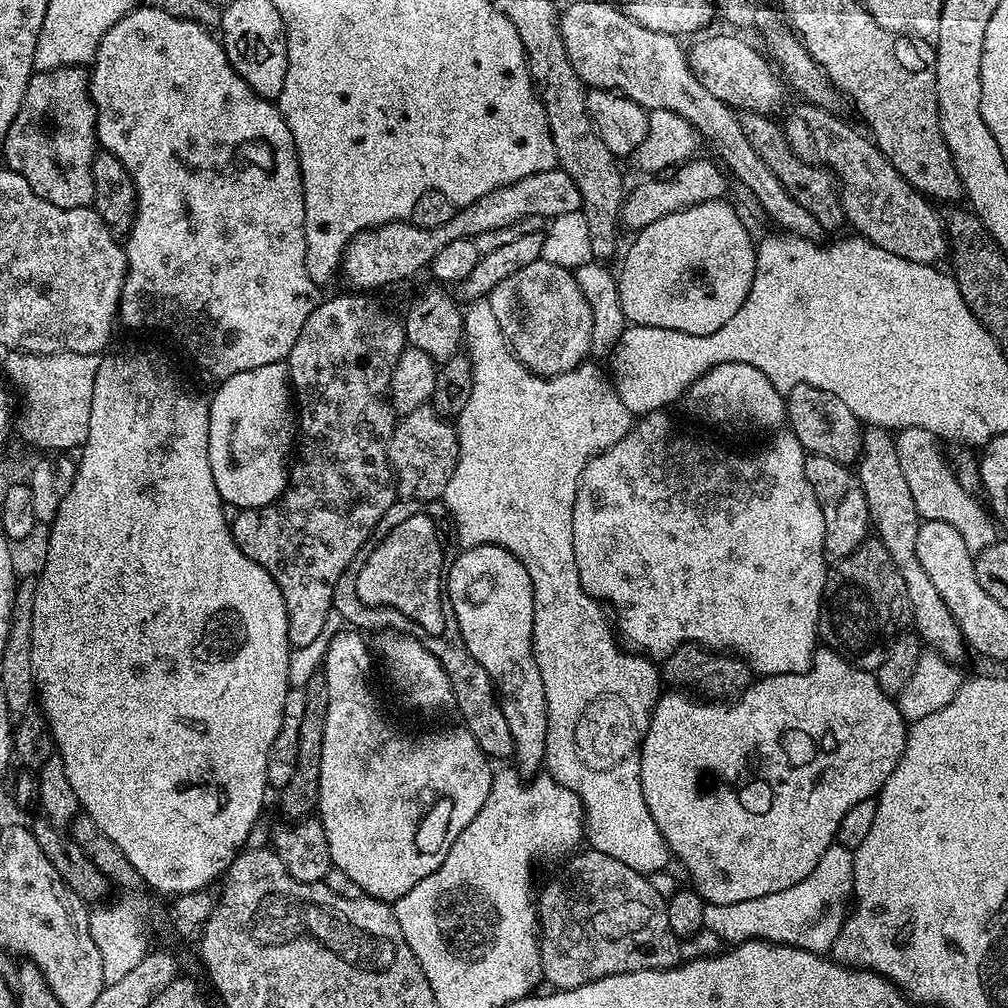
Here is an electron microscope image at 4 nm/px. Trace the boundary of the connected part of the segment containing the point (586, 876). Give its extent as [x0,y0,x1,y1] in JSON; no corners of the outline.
[538,850,681,989]

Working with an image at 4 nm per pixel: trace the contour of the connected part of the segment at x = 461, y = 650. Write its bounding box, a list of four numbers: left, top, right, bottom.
[426,632,515,762]

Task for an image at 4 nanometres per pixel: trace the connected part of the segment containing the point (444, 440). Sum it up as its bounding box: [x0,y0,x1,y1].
[388,403,459,522]

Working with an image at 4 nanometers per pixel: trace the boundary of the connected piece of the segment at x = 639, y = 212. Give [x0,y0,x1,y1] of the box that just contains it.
[622,158,730,230]

